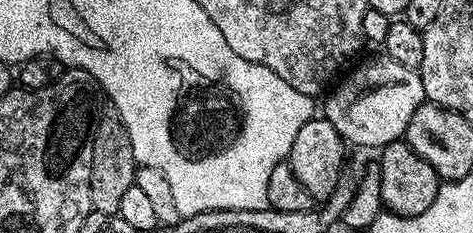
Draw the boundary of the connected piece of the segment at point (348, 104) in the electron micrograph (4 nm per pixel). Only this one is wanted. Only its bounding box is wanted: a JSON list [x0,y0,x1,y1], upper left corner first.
[322,57,426,149]

